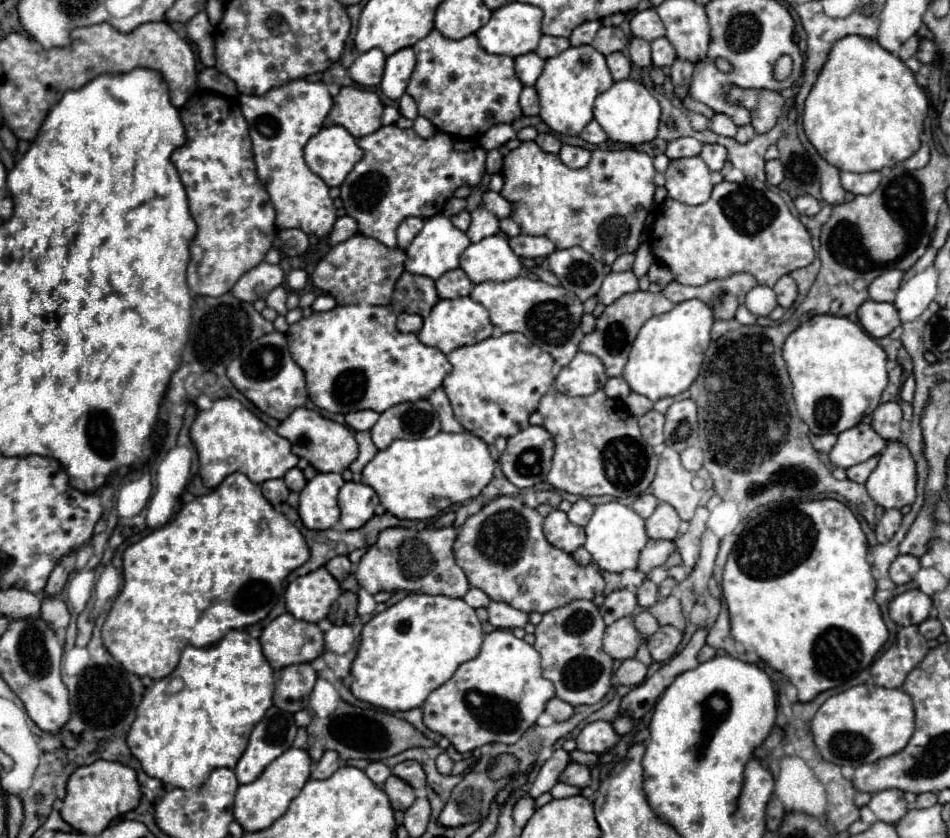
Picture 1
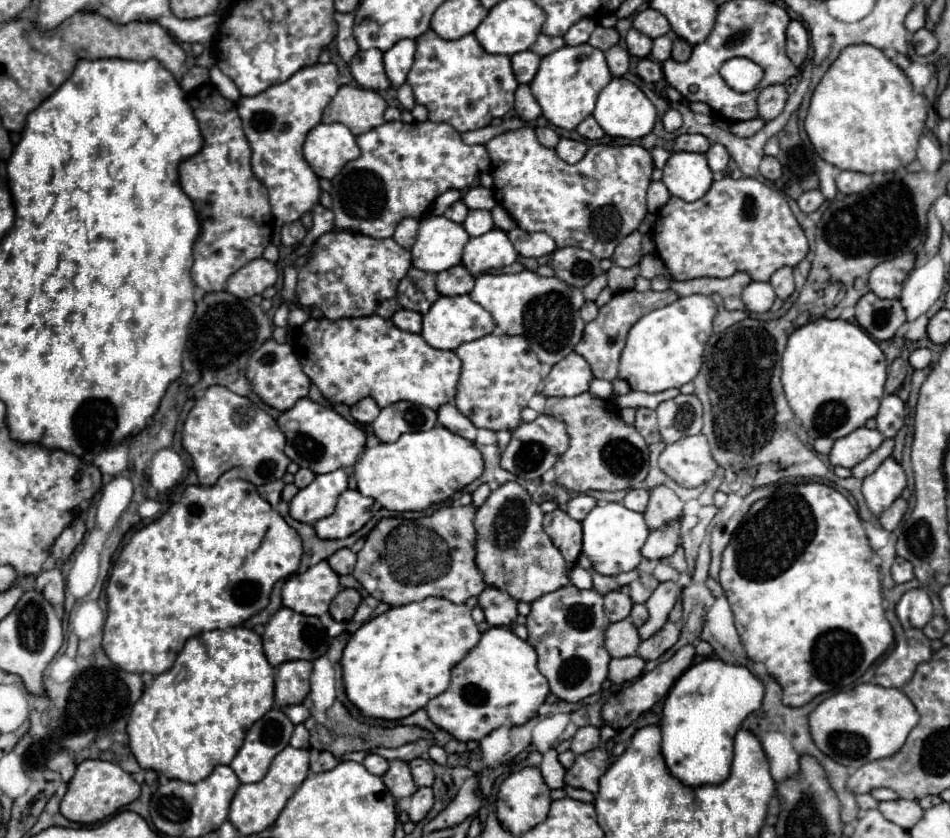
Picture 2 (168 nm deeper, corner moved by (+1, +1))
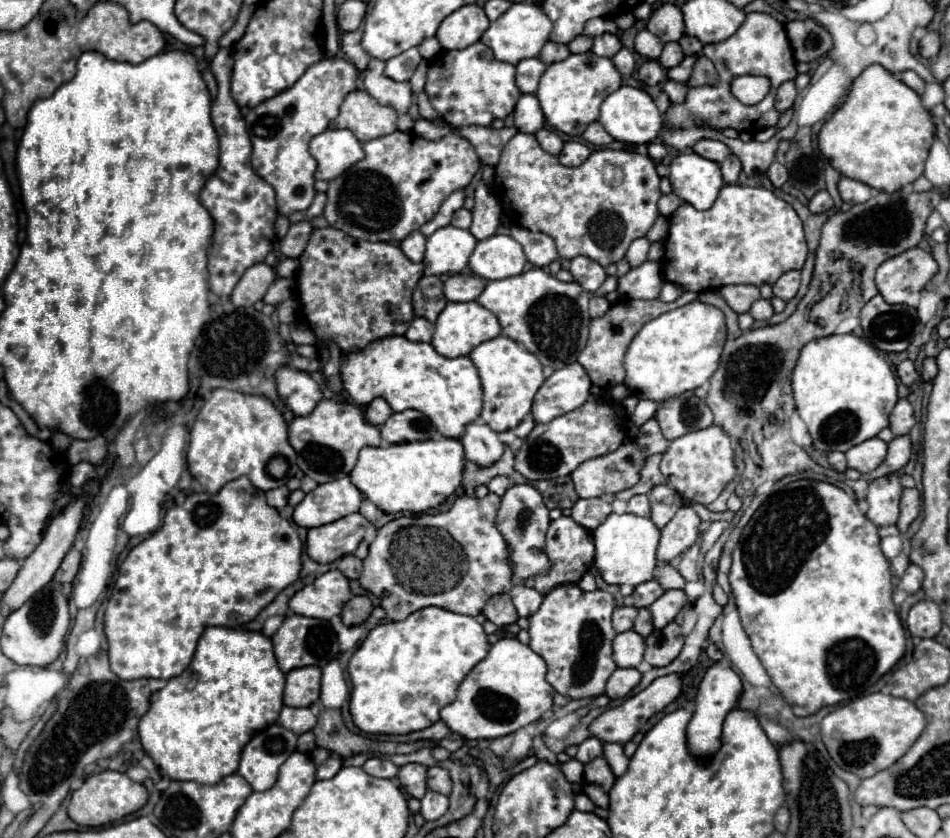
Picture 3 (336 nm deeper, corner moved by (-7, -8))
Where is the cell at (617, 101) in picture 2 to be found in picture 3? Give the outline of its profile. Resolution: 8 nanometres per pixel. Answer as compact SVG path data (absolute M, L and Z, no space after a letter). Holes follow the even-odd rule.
M620 86L616 92L606 96L600 106L600 122L614 140L628 144L650 144L662 130L662 114L658 112L654 100L648 92L634 86Z

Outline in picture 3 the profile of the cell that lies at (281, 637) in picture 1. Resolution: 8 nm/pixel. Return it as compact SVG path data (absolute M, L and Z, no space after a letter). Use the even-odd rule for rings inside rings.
M292 614L284 620L284 624L272 636L272 644L274 644L274 654L276 654L276 660L278 660L278 666L282 668L282 672L290 672L290 670L302 668L302 666L320 666L322 668L330 660L334 660L340 652L336 632L332 630L328 620L306 618L306 616L298 616L298 614Z

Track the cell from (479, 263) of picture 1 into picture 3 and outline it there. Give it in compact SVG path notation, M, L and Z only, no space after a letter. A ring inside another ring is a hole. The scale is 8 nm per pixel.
M494 234L480 240L470 256L470 270L484 280L502 280L518 276L524 270L526 256L522 246L506 234Z

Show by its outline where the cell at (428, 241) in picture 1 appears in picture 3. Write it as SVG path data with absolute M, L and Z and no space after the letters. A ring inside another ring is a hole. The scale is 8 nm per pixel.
M456 226L438 228L426 240L426 256L424 256L424 274L440 276L440 274L456 274L468 268L468 258L476 248L476 238L470 230L462 230Z

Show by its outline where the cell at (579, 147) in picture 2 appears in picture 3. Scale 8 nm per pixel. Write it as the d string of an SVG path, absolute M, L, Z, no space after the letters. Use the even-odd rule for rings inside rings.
M566 142L560 152L560 162L564 166L580 166L590 156L590 148L580 142Z

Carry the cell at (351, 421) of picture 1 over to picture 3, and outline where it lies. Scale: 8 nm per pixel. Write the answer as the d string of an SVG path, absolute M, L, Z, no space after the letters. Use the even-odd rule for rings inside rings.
M374 398L366 408L366 420L374 426L382 426L392 414L390 404L384 398Z

